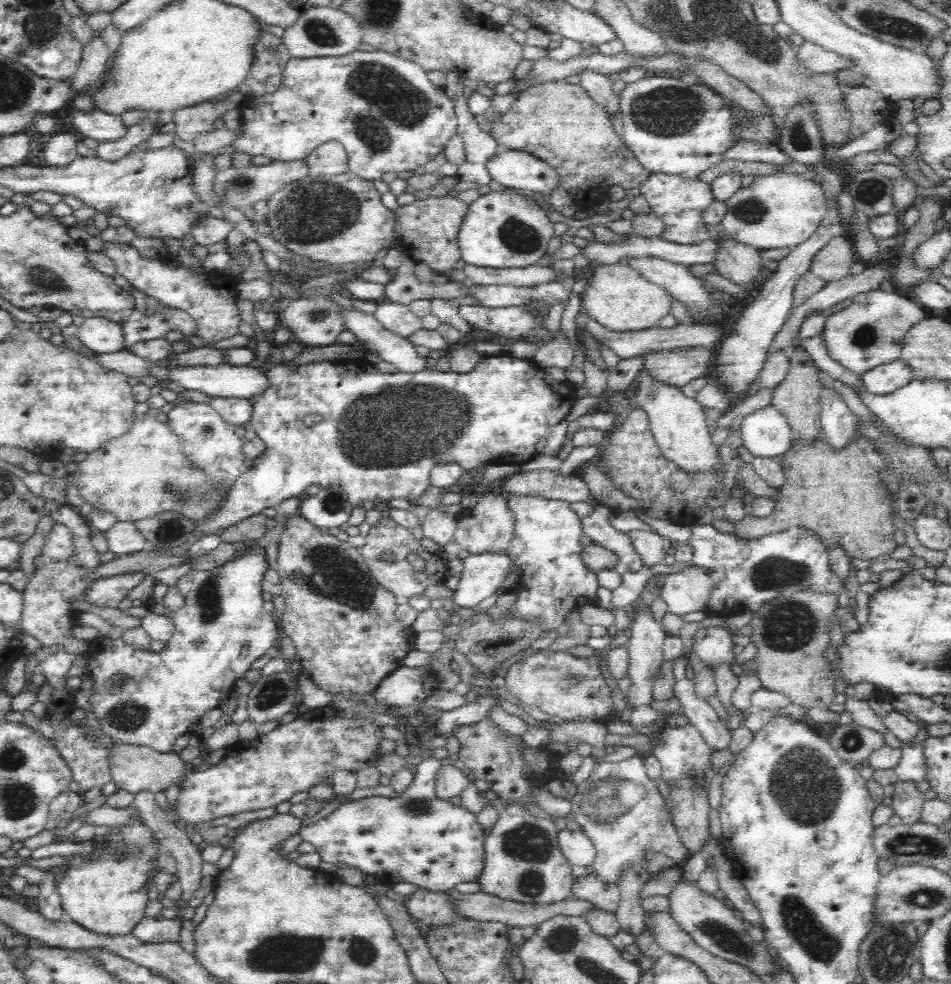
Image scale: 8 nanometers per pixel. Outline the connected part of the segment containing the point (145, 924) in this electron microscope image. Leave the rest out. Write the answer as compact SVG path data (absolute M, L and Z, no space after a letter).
M144 917L132 929L132 935L146 944L158 944L160 942L178 942L182 930L182 920L155 919L155 917Z

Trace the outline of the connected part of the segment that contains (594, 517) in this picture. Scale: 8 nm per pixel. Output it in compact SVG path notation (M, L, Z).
M602 504L594 507L588 516L581 518L582 531L593 542L611 550L620 562L626 564L627 572L639 572L644 566L644 561L638 556L627 533L616 530L610 524L608 517L612 513L612 509Z

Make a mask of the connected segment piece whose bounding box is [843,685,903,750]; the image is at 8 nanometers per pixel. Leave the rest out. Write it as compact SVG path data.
M848 685L843 692L846 696L844 705L846 711L852 715L853 722L859 726L876 730L884 735L885 744L894 749L902 750L903 744L884 726L882 717L876 715L871 706L857 697L853 685Z

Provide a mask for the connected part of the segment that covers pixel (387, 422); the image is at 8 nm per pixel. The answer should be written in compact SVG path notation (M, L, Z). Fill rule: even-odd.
M508 355L483 356L476 366L468 374L458 374L456 372L442 372L437 368L429 369L426 372L416 372L416 374L408 374L407 372L395 372L394 374L386 374L372 368L370 364L366 364L366 368L358 368L358 372L350 370L351 366L344 362L312 362L304 365L288 367L282 365L282 362L273 367L268 367L265 373L268 374L268 388L259 394L256 403L252 406L252 416L248 425L260 437L266 445L266 450L254 460L254 464L250 468L244 469L244 472L238 476L233 487L229 490L224 502L207 517L201 521L193 523L192 534L213 535L224 532L227 528L242 522L249 516L260 514L264 508L278 508L284 500L288 498L298 497L308 486L318 484L320 487L332 487L333 485L342 487L346 491L348 500L352 506L362 506L363 502L387 502L394 498L404 498L404 500L415 501L423 492L431 485L430 475L433 466L440 463L456 462L466 472L470 472L482 465L490 464L517 464L521 465L534 458L537 453L535 451L536 444L551 433L552 426L560 424L561 420L570 412L573 404L577 401L576 390L570 386L569 382L558 382L550 379L545 369L539 368L530 359L520 359L510 357ZM307 414L318 414L322 417L322 421L311 427L306 427L302 419Z

